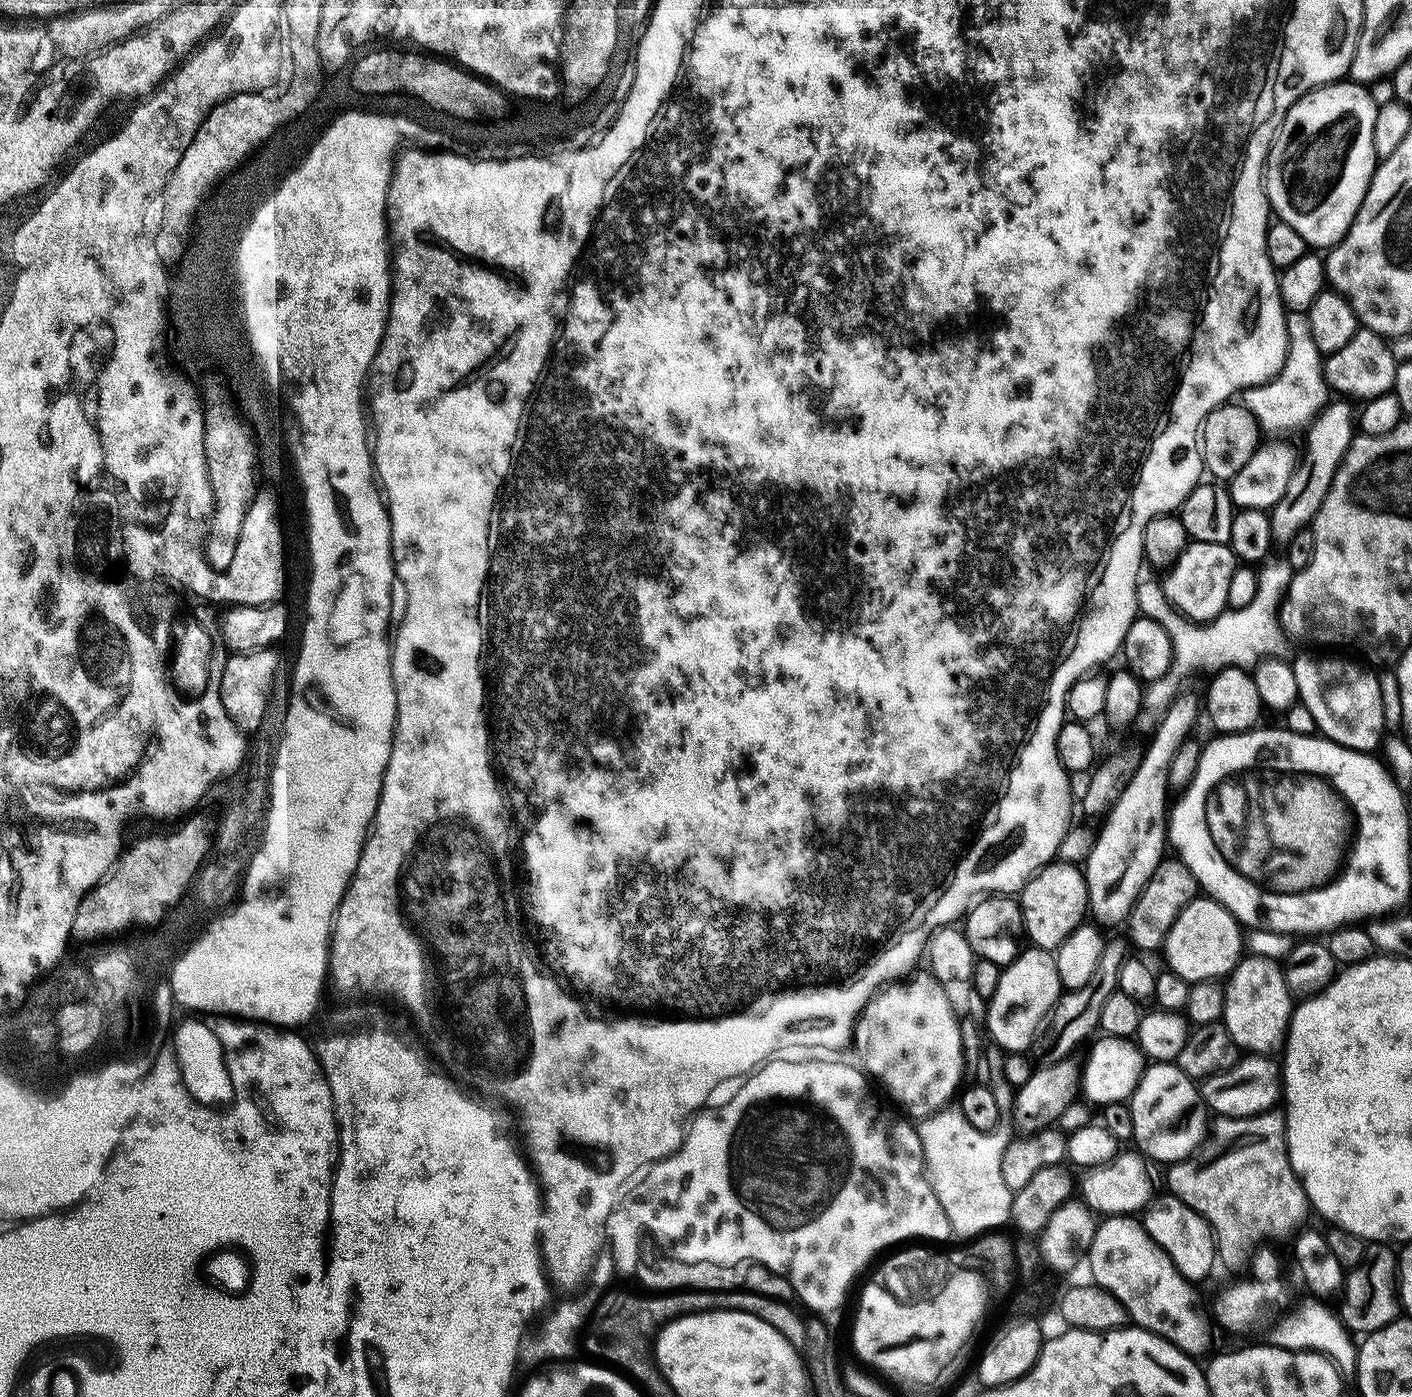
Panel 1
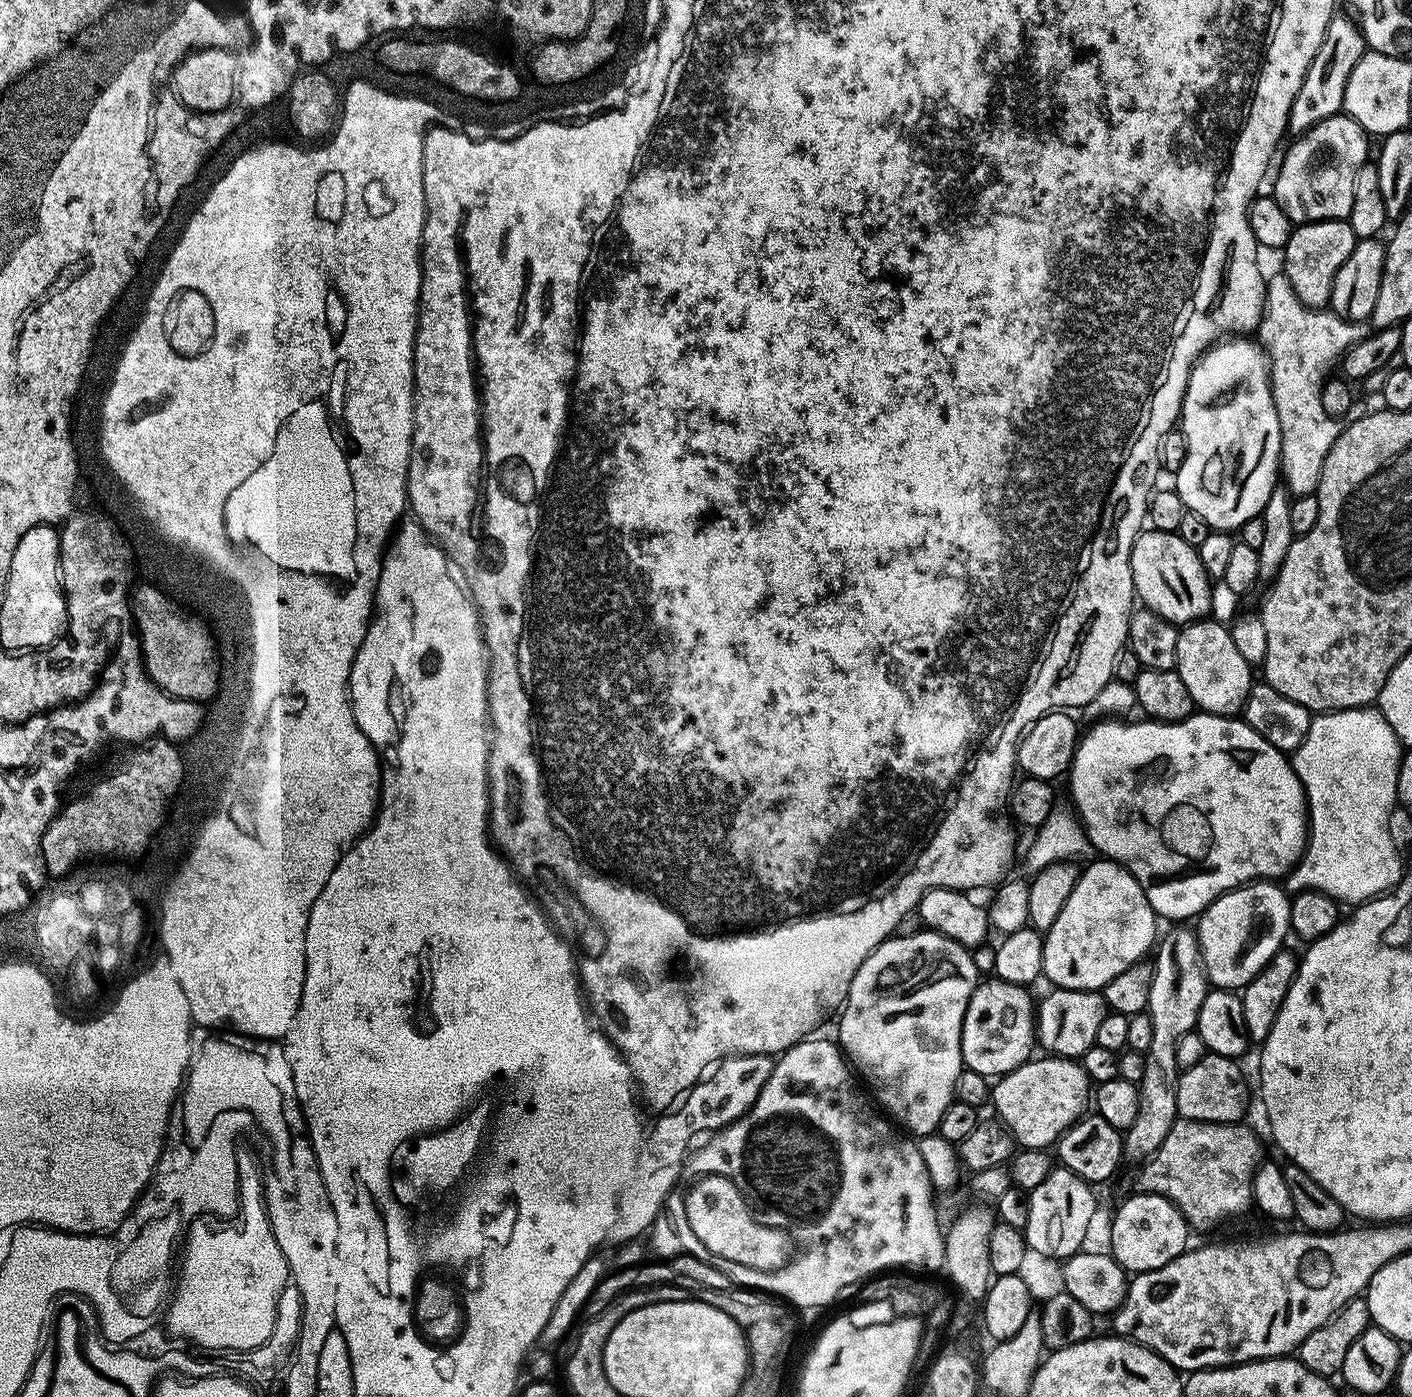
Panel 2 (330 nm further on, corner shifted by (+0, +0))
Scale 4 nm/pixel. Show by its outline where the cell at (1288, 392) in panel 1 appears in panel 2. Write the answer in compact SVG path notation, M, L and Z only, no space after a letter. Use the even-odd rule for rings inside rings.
M1287 276L1267 277L1264 316L1260 319L1258 334L1264 338L1262 342L1274 369L1274 395L1282 434L1282 476L1292 480L1290 488L1296 496L1315 493L1326 458L1342 431L1341 421L1326 414L1322 406L1320 395L1326 383L1324 375L1335 360L1337 363L1365 335L1364 327L1363 323L1345 319L1333 310L1303 304Z

